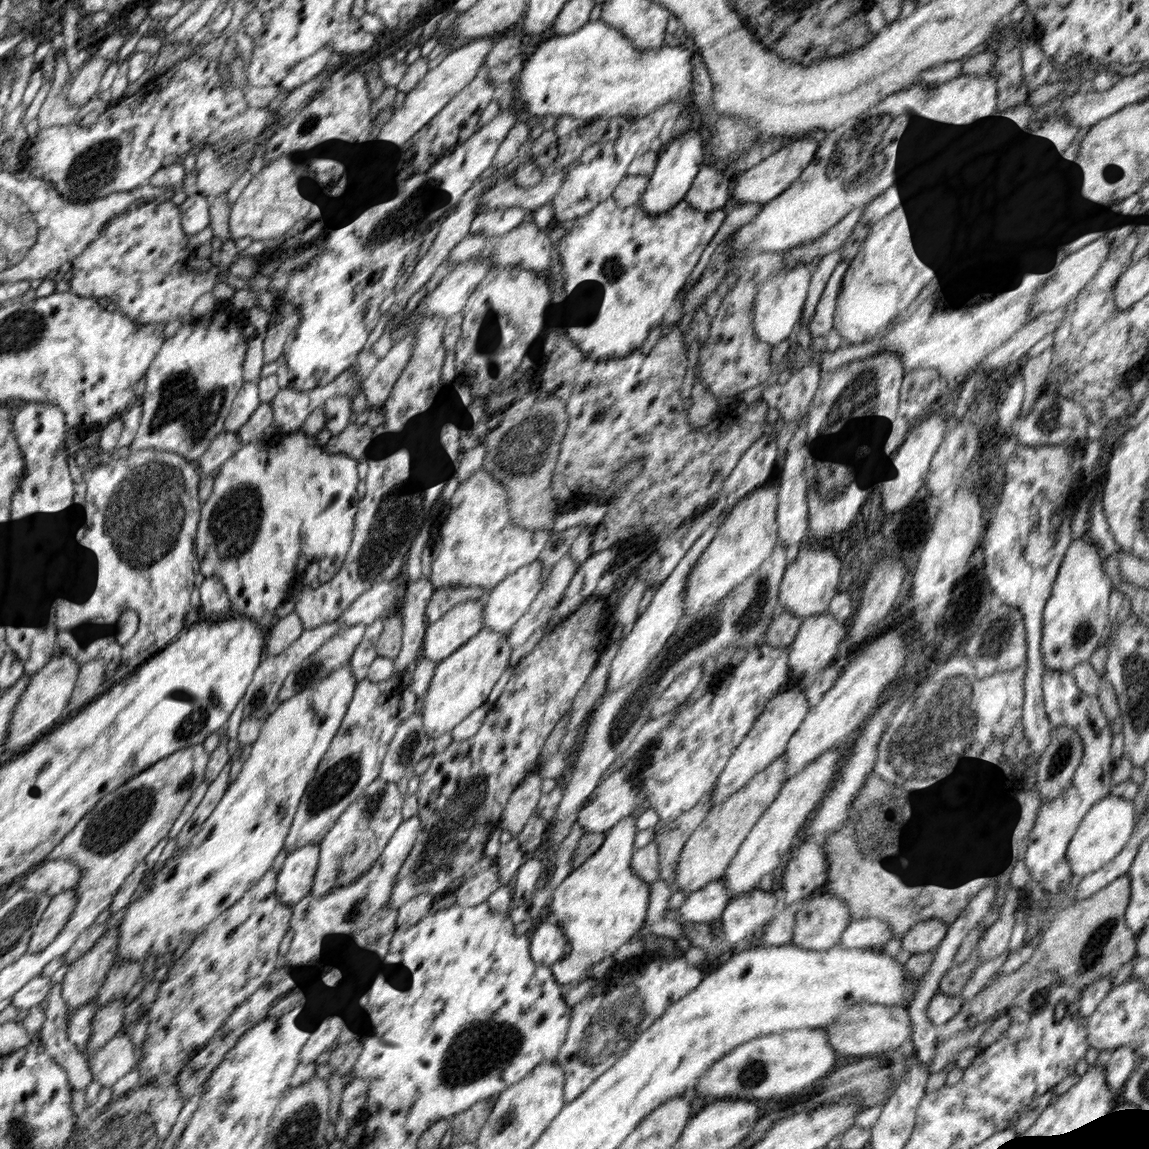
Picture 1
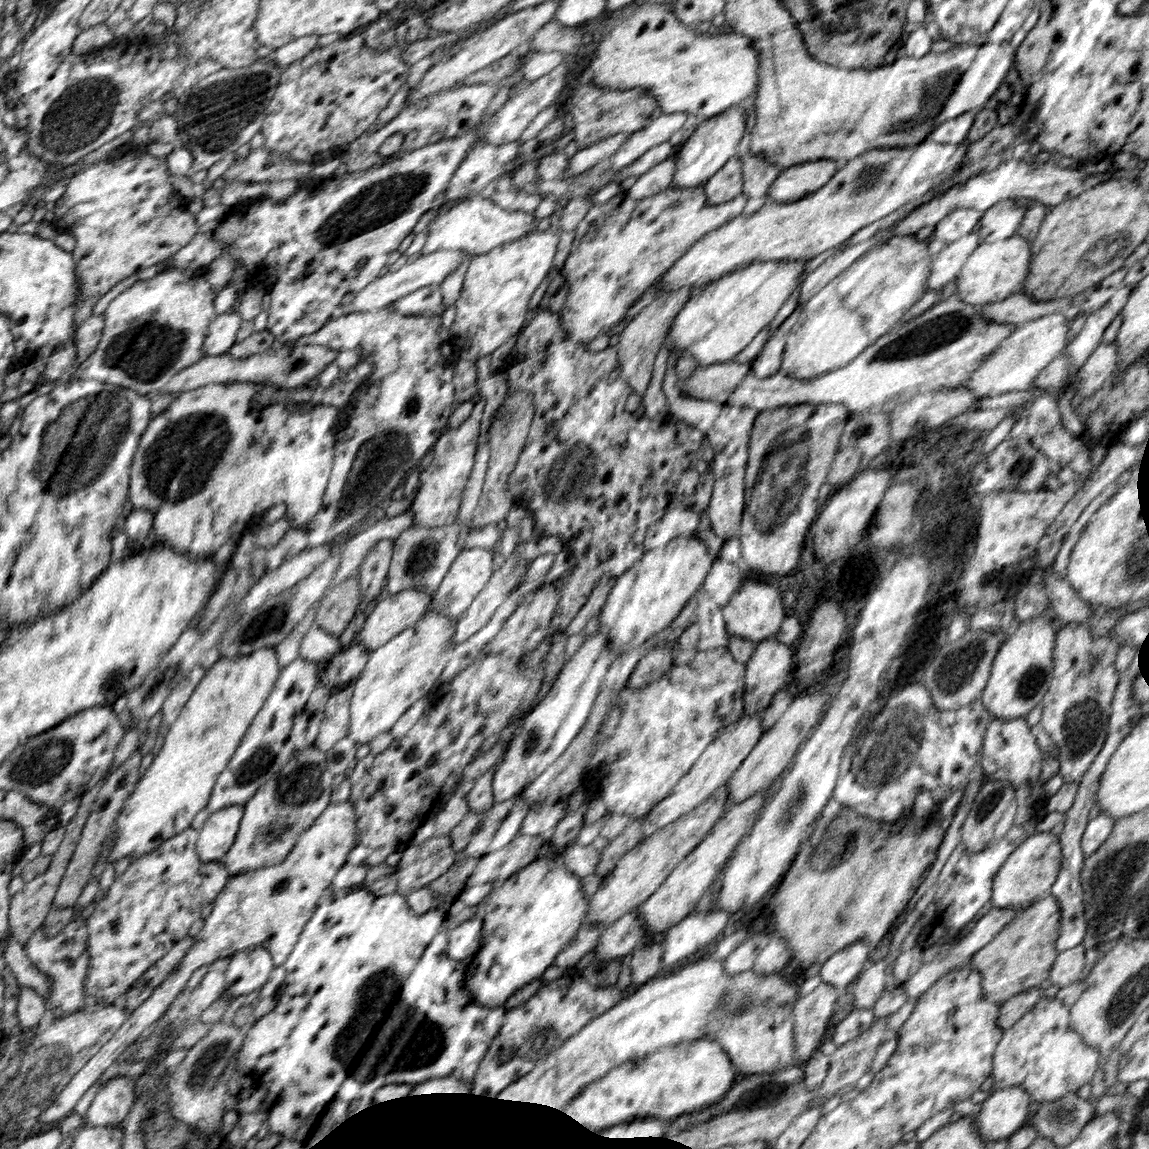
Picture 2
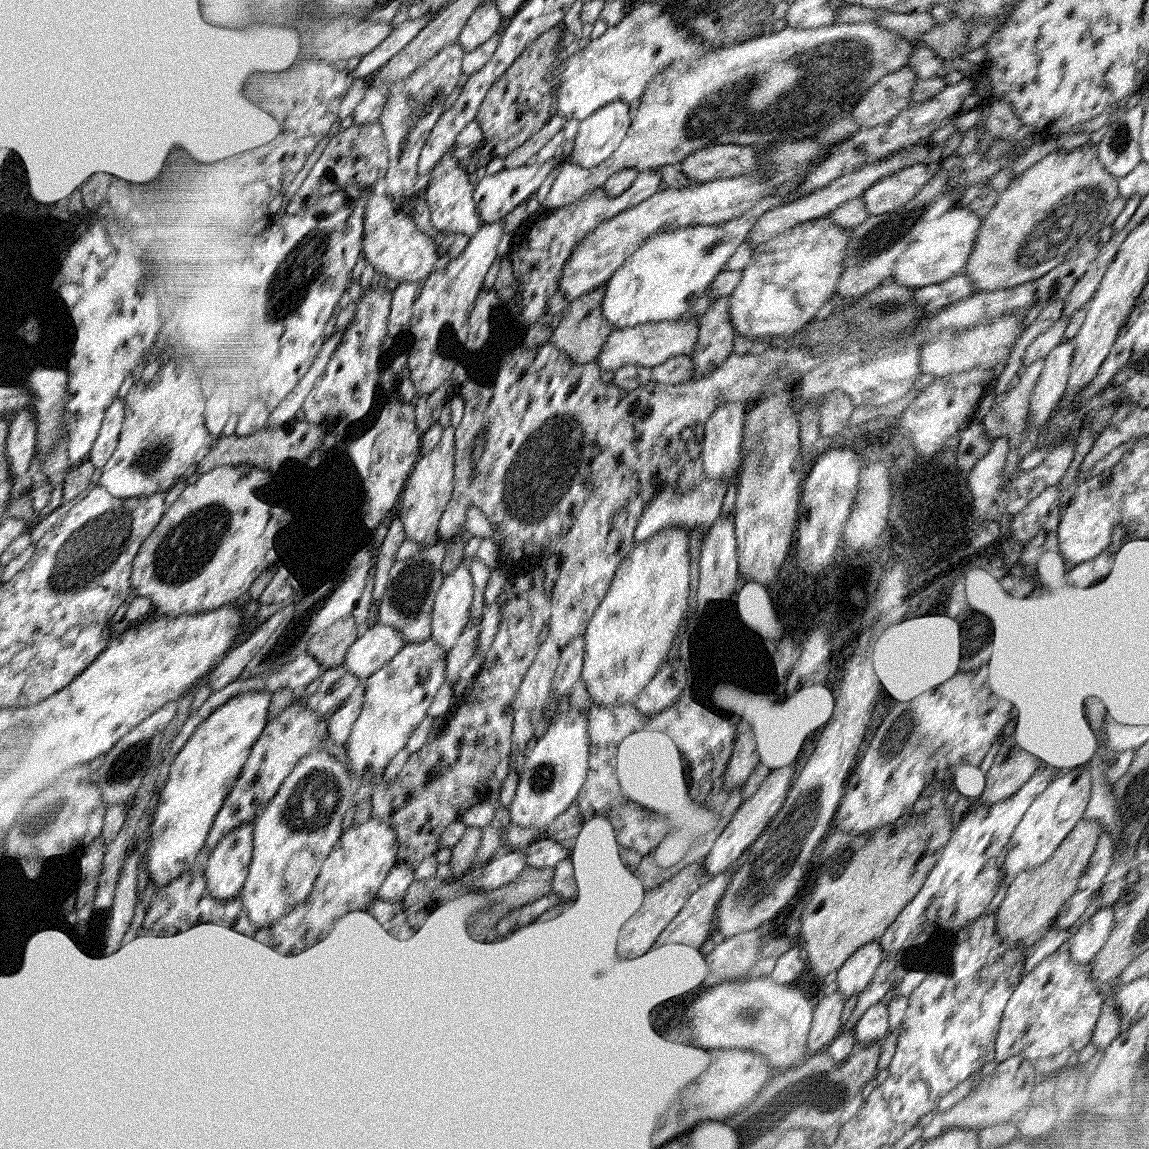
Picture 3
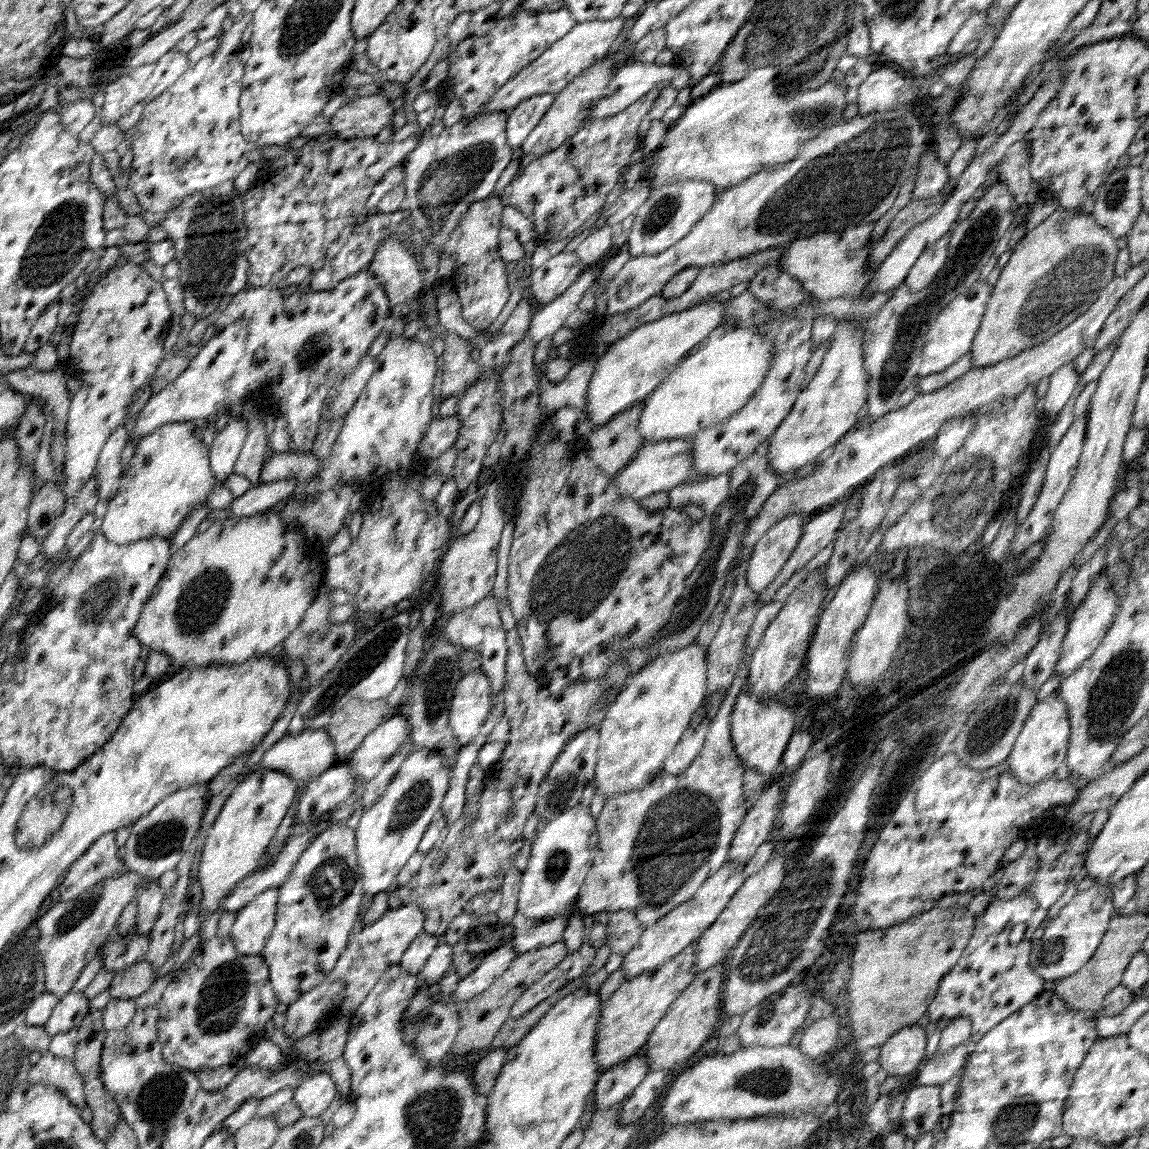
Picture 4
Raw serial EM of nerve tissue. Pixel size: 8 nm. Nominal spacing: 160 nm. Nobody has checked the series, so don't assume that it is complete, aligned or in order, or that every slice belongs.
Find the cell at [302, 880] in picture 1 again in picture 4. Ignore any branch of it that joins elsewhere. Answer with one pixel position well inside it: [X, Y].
[253, 926]

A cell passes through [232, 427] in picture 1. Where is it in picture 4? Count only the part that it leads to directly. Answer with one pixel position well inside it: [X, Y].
[225, 451]

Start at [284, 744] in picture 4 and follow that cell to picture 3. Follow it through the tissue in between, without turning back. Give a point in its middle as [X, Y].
[299, 674]

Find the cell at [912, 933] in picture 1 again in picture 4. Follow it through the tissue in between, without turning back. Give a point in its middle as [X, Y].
[906, 1051]

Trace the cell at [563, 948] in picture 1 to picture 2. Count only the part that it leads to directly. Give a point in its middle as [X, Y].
[465, 940]

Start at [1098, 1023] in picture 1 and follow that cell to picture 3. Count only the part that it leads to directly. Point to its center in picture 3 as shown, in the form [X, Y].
[1050, 1013]

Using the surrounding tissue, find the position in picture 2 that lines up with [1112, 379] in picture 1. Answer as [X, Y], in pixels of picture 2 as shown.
[1090, 440]

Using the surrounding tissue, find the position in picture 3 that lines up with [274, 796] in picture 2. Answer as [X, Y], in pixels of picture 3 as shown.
[287, 823]

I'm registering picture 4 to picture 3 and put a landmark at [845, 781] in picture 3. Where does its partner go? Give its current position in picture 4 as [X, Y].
[859, 853]

